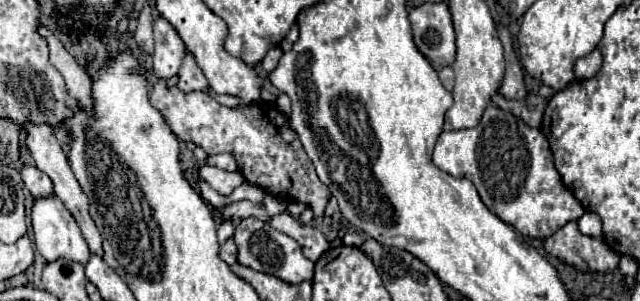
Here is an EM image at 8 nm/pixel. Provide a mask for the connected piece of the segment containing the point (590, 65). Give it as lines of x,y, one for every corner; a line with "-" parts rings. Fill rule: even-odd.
596,47
592,53
580,57
580,59
574,63
574,75
576,75
578,79
590,79
590,77
594,77
594,75
598,73
600,65
602,65
600,59
602,59
602,53
598,53
598,47

